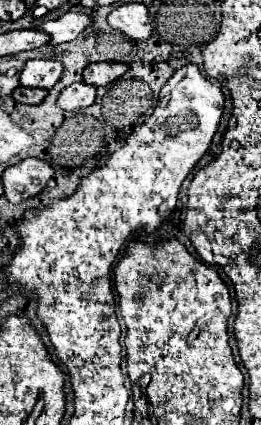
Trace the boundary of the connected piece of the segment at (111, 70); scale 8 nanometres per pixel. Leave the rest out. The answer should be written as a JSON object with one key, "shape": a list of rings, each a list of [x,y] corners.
{"shape":[[[93,63],[83,71],[83,81],[99,87],[119,79],[127,71],[129,71],[129,65],[125,63]]]}

